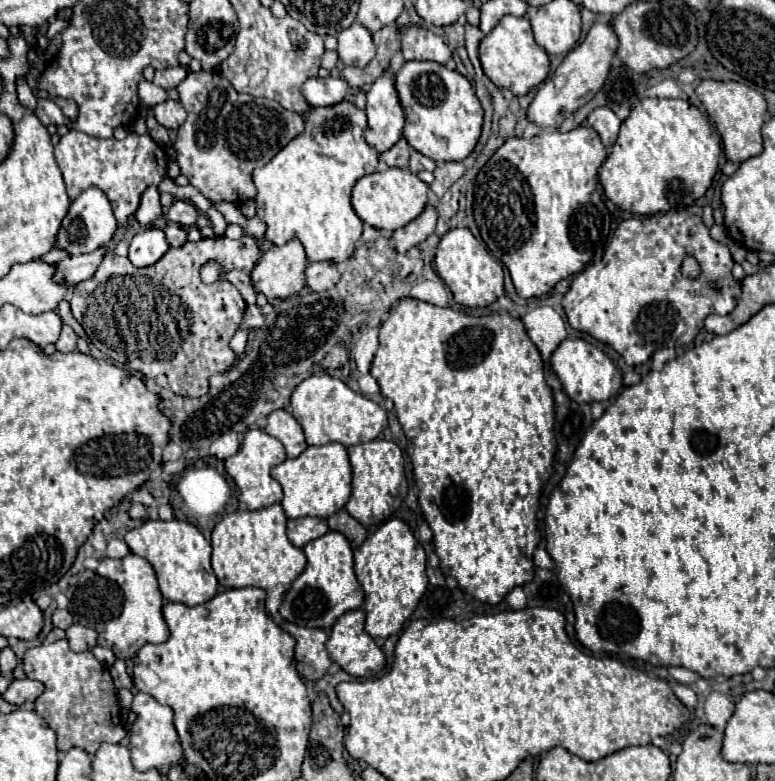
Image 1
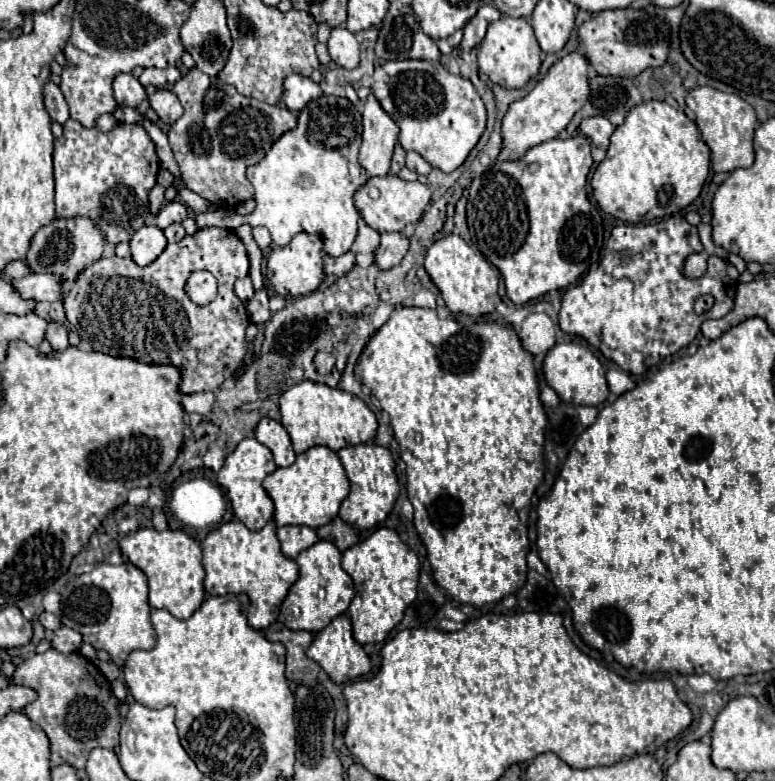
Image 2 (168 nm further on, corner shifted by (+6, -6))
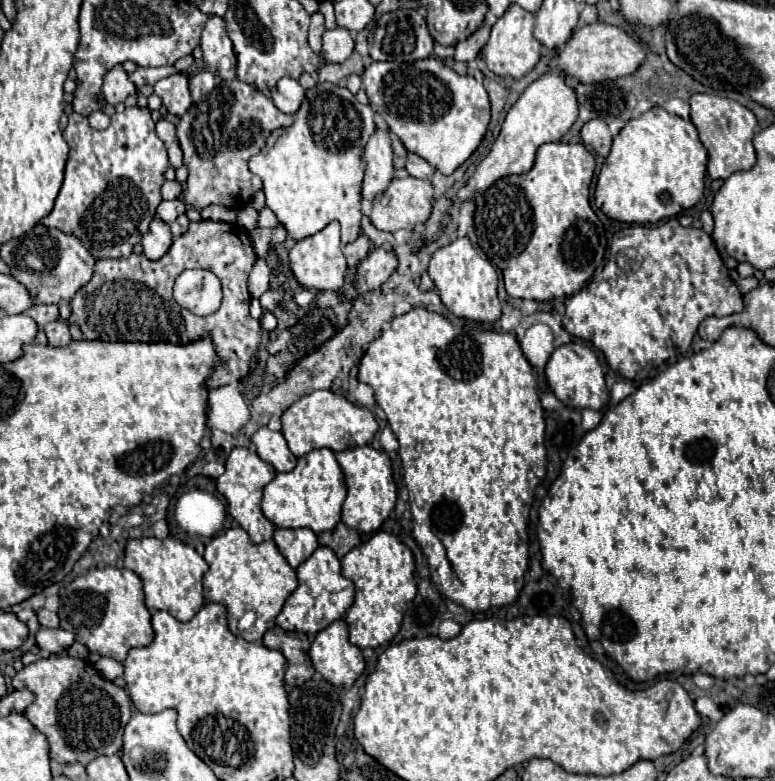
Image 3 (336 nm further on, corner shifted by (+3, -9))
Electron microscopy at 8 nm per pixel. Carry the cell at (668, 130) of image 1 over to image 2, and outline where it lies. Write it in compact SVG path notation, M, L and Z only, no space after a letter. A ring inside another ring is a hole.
M650 100L630 110L624 124L614 130L606 158L598 164L592 176L590 182L592 196L604 212L612 214L618 220L630 224L652 222L664 216L672 216L684 210L688 204L692 204L708 178L708 170L710 170L710 150L700 140L696 124L682 110L670 106L668 102Z

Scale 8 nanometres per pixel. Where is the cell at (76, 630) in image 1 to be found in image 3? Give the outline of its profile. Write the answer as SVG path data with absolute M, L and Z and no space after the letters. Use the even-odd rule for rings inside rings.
M41 629L37 633L37 645L43 651L49 653L59 653L69 649L75 643L75 635L65 631L65 629Z

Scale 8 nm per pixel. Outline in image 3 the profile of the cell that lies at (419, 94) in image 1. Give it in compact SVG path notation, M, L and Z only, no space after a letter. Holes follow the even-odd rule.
M433 57L403 65L395 61L371 63L363 71L363 87L371 107L387 121L391 133L403 141L407 151L417 153L443 175L451 175L471 157L491 119L485 87L469 75L457 75Z

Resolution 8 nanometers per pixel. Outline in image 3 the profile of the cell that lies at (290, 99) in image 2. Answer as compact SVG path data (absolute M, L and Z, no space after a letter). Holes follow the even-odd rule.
M283 77L277 83L277 89L271 93L271 99L275 103L275 107L287 115L295 115L295 111L299 111L303 99L305 99L305 89L301 87L301 83L297 79L291 77Z

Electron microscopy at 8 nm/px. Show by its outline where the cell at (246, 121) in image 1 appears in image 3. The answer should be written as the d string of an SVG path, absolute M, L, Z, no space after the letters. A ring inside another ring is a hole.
M209 71L191 75L189 91L193 105L177 125L183 165L189 169L183 199L199 211L207 205L223 205L235 211L243 209L261 189L261 179L247 167L249 159L265 147L275 129L289 127L293 117L281 113L273 101L261 91L255 91L255 87L239 79L225 81Z

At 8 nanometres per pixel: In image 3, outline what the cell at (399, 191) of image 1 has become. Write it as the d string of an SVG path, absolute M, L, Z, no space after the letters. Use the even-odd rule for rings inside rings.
M415 177L393 179L383 193L375 195L369 219L381 231L391 231L391 233L399 229L413 231L417 225L423 225L429 219L431 207L433 207L433 185L429 179L415 179Z

